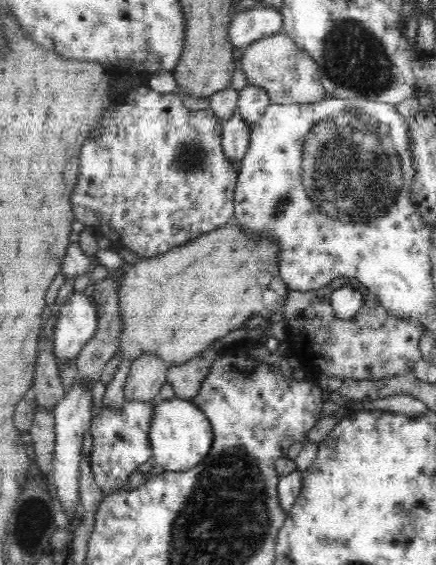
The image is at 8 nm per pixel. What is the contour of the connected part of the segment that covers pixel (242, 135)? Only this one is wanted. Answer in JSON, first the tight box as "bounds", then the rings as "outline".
{"bounds":[222,109,251,170],"outline":[[[234,109],[232,117],[228,121],[222,121],[222,127],[224,152],[238,170],[239,163],[248,151],[251,127],[240,117],[237,109]]]}

